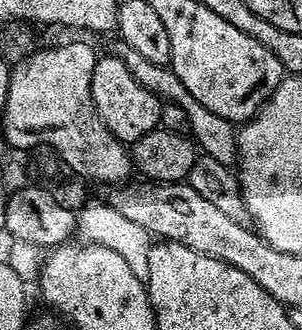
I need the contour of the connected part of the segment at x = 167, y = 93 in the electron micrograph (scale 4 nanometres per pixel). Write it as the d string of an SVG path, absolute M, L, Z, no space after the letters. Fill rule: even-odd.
M119 42L116 45L116 48L113 48L113 55L121 62L125 62L125 66L129 66L129 74L133 74L133 78L137 78L137 82L141 82L141 86L145 86L145 90L149 90L153 95L159 97L160 101L181 106L181 110L185 110L185 114L189 114L190 135L193 137L194 143L201 149L202 155L217 158L217 162L228 166L234 165L239 155L236 125L221 118L221 114L213 114L213 110L205 110L205 106L201 106L201 102L197 102L197 98L193 98L193 94L189 94L189 90L185 90L185 82L181 82L181 78L177 78L177 74L170 66L148 62L141 54L137 54L137 50L133 50L133 46L128 44Z

